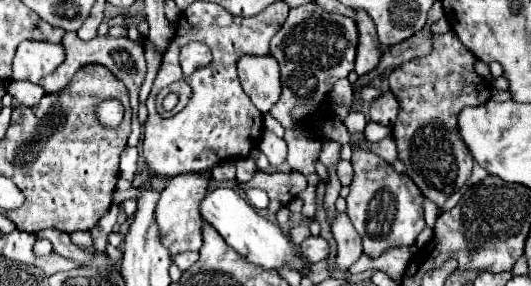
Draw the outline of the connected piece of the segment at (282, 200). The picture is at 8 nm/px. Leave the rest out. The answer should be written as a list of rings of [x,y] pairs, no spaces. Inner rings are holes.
[[[256,171],[256,175],[252,177],[250,183],[240,183],[240,189],[248,189],[248,187],[258,187],[264,189],[270,197],[270,213],[276,213],[280,207],[284,207],[286,203],[290,203],[300,191],[306,189],[306,179],[298,173],[262,173]]]

